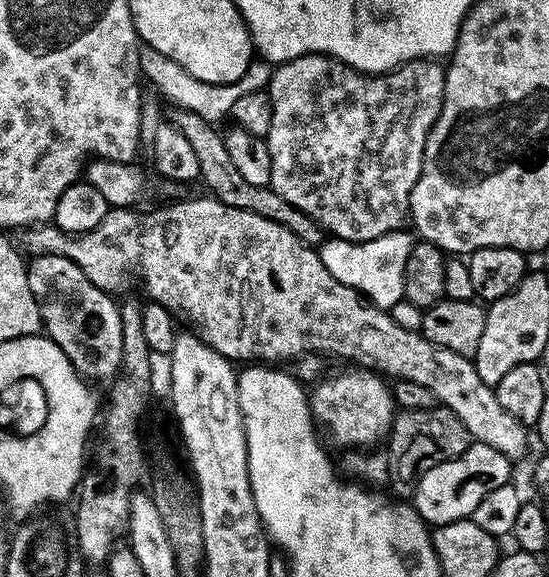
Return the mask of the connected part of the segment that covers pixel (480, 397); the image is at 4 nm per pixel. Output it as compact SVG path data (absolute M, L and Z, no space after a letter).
M209 195L201 196L194 197L191 201L175 200L173 203L167 204L170 205L167 209L154 209L147 217L141 217L140 214L134 213L138 211L135 211L133 208L111 208L95 229L81 235L65 233L63 229L59 229L53 223L35 225L27 228L21 234L21 237L23 236L23 246L21 245L21 248L27 254L30 252L30 255L51 253L52 255L60 255L61 257L72 259L72 263L76 263L76 267L80 267L80 271L84 271L84 275L88 275L88 279L92 279L92 283L96 283L96 287L100 287L105 293L111 295L117 294L117 289L125 281L130 281L133 277L139 277L142 280L143 287L146 288L147 298L150 301L155 301L164 307L168 307L170 312L177 315L181 320L183 317L184 320L191 321L194 324L191 325L193 332L197 333L204 343L208 343L220 355L227 357L229 361L235 363L241 363L241 361L246 361L242 363L282 363L278 361L287 361L287 363L290 363L299 357L307 355L327 355L326 353L331 353L334 357L343 357L346 361L354 361L350 363L371 370L379 375L385 375L387 378L411 381L412 383L420 383L424 387L428 387L428 391L432 391L432 395L436 395L439 406L452 410L460 418L474 441L482 441L488 447L496 447L496 451L500 451L505 457L517 459L525 451L526 433L528 433L527 426L517 421L512 415L508 415L508 411L504 411L504 407L500 407L500 399L497 392L488 383L484 383L484 379L480 379L480 375L476 371L471 358L464 355L456 355L456 351L448 351L448 347L440 347L436 343L424 339L418 329L405 329L399 323L396 323L387 310L370 304L361 293L337 281L332 275L332 271L328 271L328 267L324 267L321 252L317 248L308 247L306 242L301 241L292 231L288 231L286 227L280 227L280 223L272 223L272 219L264 219L264 215L256 215L252 211L240 211L236 207L228 207Z

